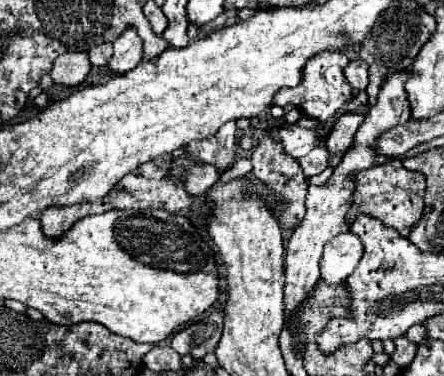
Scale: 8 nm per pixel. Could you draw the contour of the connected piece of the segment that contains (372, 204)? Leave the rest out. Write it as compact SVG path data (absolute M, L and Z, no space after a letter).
M385 161L383 165L357 171L355 175L355 191L353 191L353 207L347 217L347 223L353 223L357 215L367 215L385 223L385 227L397 229L401 237L409 237L409 229L417 225L423 213L423 195L425 195L425 177L419 171L407 171L401 161Z

